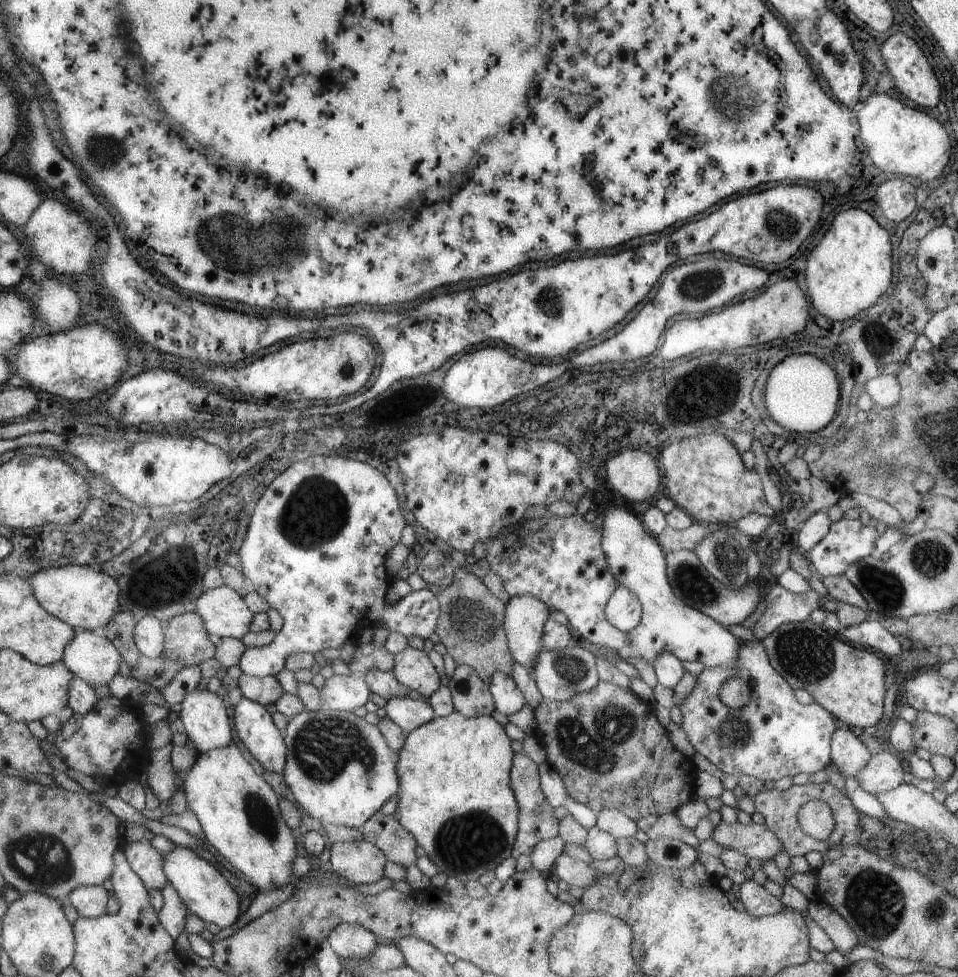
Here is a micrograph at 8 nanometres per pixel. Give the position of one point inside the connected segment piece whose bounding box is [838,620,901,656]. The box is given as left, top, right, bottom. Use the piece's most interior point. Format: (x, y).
(871, 635)

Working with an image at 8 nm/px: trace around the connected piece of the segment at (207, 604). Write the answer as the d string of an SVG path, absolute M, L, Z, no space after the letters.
M227 585L206 590L195 600L193 612L201 618L207 634L239 640L249 631L254 614L245 606L243 597Z

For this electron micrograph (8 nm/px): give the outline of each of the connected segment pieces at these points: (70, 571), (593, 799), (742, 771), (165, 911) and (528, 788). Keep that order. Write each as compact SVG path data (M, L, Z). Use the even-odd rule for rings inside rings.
M65 565L55 568L37 570L31 578L27 578L33 598L37 604L54 616L65 622L69 628L75 630L100 629L113 618L117 612L119 588L113 578L99 571L97 568L83 565Z
M599 680L591 690L581 692L581 694L575 694L569 698L569 700L563 702L553 702L553 700L543 698L543 700L539 702L539 706L534 710L534 717L534 736L545 749L545 758L547 758L545 762L547 762L555 772L559 773L565 790L572 800L589 807L594 813L597 813L601 808L620 809L634 821L637 820L637 818L649 816L649 814L659 814L659 816L661 816L661 814L667 814L667 812L675 813L675 810L677 810L681 804L685 804L694 792L696 771L691 761L673 747L664 727L662 727L661 723L657 720L650 703L639 699L630 689L621 688L621 686L617 686L617 684L601 682L601 680Z
M761 639L745 640L740 642L737 650L737 666L713 666L703 668L696 676L695 686L679 704L681 711L681 722L679 726L683 729L687 740L699 754L725 774L731 776L749 775L761 782L766 780L775 781L782 776L792 778L794 775L813 773L817 770L824 770L830 762L830 736L833 730L837 729L839 723L817 703L811 702L807 706L799 704L795 700L793 689L781 678L780 674L769 664L767 652L761 644ZM729 676L740 676L745 679L751 696L747 706L743 708L727 708L719 700L719 686Z
M169 882L163 886L160 893L163 898L163 906L161 910L156 912L157 920L161 924L161 928L175 940L183 932L185 916L187 916L188 910L185 908L185 904L181 902L181 898L177 896L175 888Z
M518 752L513 754L511 770L509 770L509 786L511 786L513 798L515 798L517 810L519 810L517 812L517 834L515 835L510 852L510 856L516 859L521 854L529 855L529 852L533 850L533 846L539 840L547 840L557 836L559 819L555 818L554 808L549 806L549 802L541 794L537 763L527 758L525 754Z

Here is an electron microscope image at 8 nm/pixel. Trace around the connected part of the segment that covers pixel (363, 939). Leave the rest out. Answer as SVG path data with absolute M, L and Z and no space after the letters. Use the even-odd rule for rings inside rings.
M349 923L333 926L326 940L339 958L365 958L378 945L373 933L365 930L363 926Z

